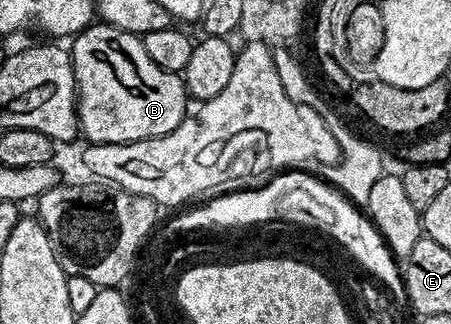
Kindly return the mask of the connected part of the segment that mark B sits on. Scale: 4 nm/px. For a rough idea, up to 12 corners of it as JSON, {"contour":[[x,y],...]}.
{"contour":[[103,21],[70,43],[79,134],[168,135],[183,78]]}

